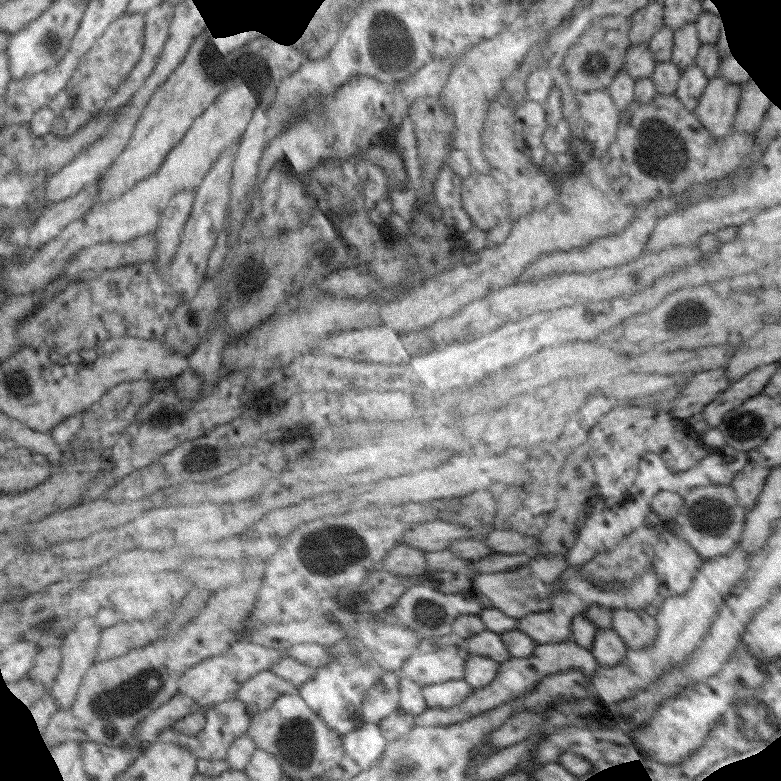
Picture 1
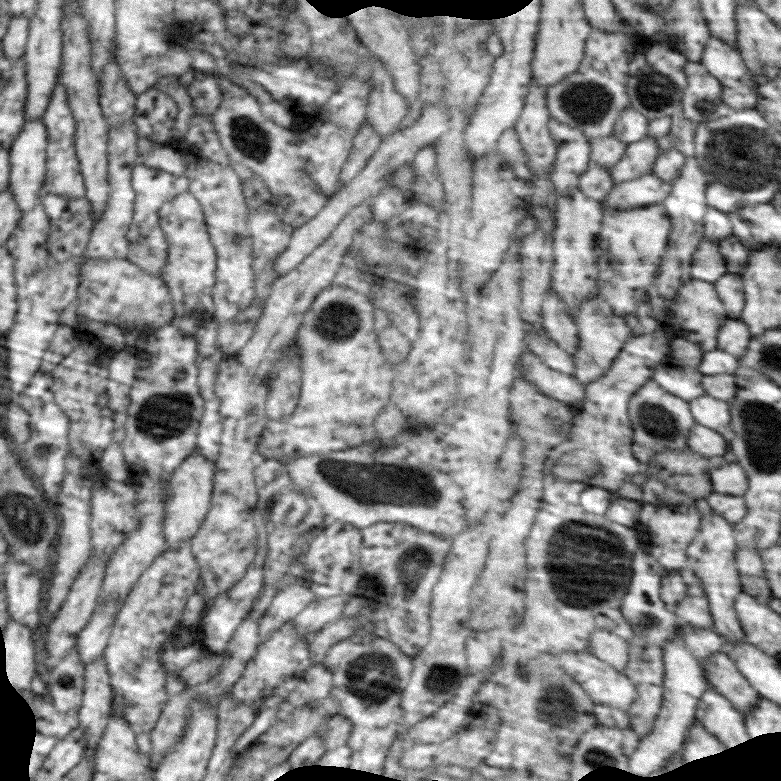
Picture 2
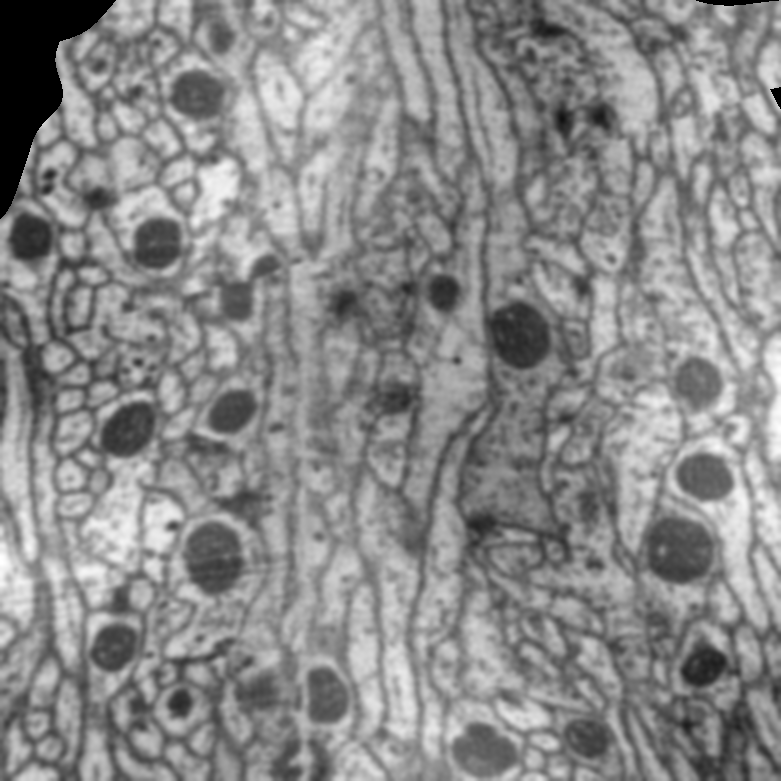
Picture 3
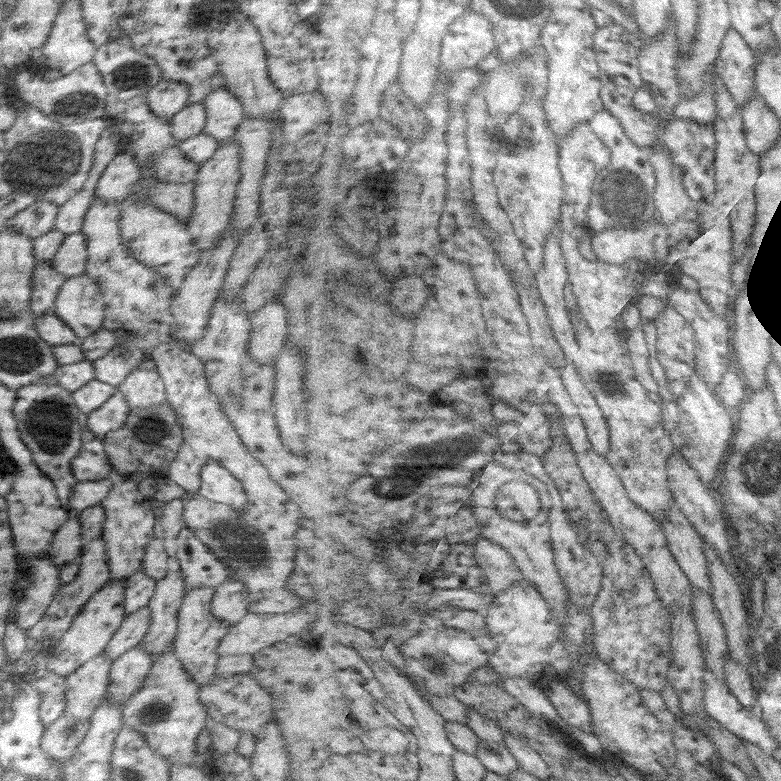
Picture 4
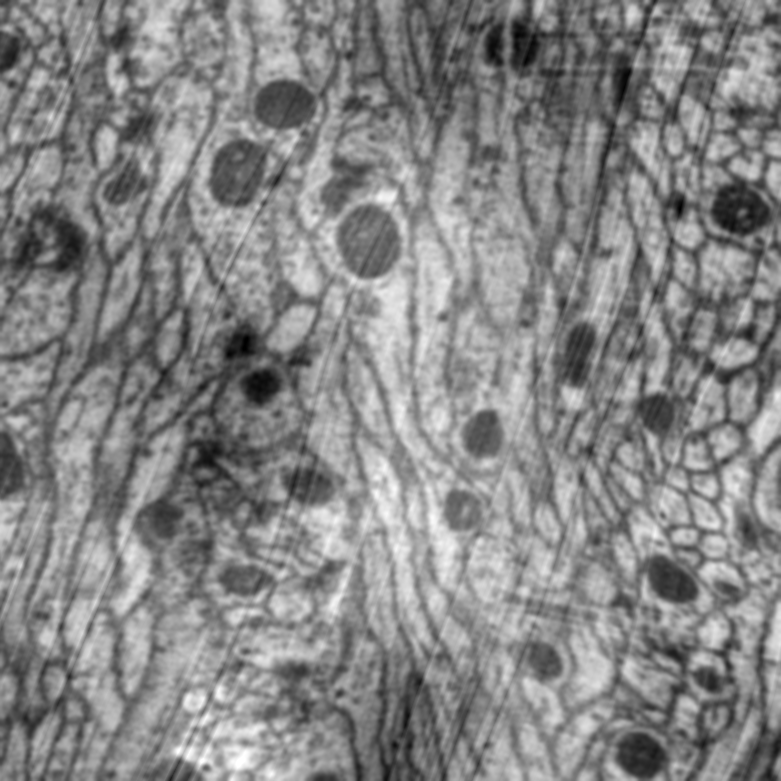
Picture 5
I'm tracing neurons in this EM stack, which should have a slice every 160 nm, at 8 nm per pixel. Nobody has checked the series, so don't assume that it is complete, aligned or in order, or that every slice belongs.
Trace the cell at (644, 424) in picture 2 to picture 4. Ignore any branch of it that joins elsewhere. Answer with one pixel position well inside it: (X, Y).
(141, 388)

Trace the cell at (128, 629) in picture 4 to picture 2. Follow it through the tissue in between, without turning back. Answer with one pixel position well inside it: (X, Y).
(726, 675)

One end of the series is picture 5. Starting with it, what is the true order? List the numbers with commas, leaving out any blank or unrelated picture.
5, 1, 3, 2, 4

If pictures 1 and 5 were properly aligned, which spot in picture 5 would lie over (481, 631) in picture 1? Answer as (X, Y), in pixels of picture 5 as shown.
(683, 455)

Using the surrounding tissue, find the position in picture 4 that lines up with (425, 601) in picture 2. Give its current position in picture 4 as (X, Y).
(409, 573)

